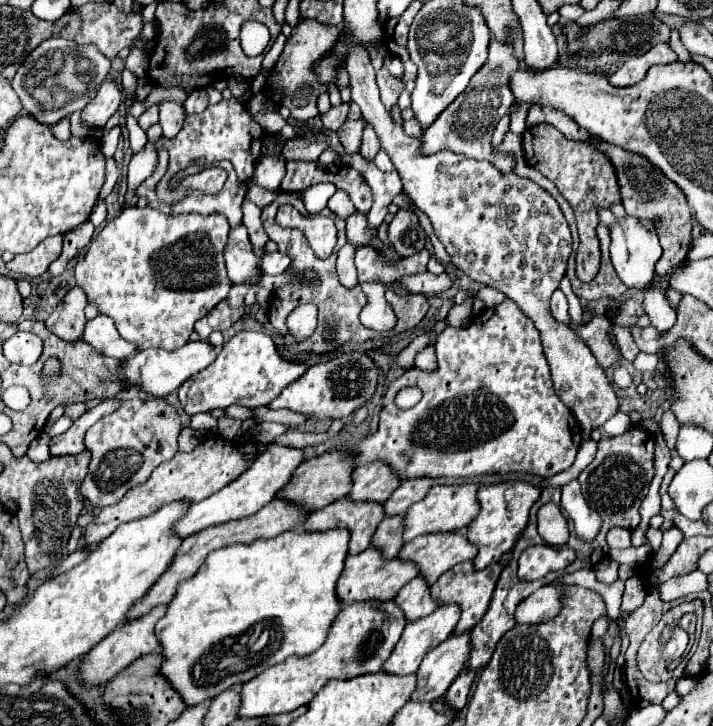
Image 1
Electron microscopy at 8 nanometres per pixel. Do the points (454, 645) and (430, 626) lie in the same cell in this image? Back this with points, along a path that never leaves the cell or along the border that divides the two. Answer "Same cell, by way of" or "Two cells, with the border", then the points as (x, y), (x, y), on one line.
Two cells, with the border (416, 673), (423, 658), (430, 652), (430, 649), (437, 647), (443, 640), (454, 634)

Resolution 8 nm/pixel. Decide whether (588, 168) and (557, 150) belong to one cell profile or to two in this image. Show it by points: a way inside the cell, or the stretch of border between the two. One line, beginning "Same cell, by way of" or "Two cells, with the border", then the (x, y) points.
Same cell, by way of (579, 166), (557, 166)

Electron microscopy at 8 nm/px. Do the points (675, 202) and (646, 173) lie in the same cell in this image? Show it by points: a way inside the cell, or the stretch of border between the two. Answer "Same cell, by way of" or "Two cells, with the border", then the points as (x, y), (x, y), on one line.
Same cell, by way of (655, 194)

